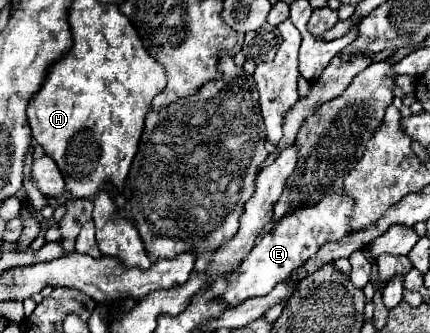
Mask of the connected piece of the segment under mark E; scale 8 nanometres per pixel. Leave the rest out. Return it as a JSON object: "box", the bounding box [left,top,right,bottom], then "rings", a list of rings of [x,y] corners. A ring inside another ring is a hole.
{"box":[223,192,355,306],"rings":[[[331,192],[327,194],[327,198],[323,196],[323,200],[319,200],[317,204],[309,204],[305,208],[297,208],[285,214],[281,220],[275,222],[273,230],[265,234],[259,244],[253,246],[237,272],[233,272],[223,298],[231,306],[237,306],[245,298],[269,294],[275,284],[285,280],[295,268],[309,260],[317,252],[317,248],[321,248],[321,244],[341,240],[351,234],[349,220],[353,214],[353,204],[355,200],[351,196],[345,196],[345,192]]]}

